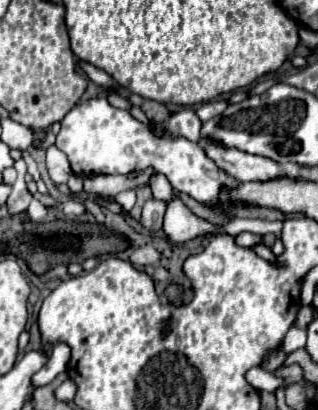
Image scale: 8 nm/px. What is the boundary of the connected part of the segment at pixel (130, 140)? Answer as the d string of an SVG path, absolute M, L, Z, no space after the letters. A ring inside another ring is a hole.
M90 98L76 104L62 120L62 130L58 134L58 148L68 156L72 172L78 176L92 174L130 174L152 166L154 172L162 172L172 188L190 194L198 202L220 206L218 192L230 182L226 172L222 172L200 148L186 138L156 138L148 124L136 120L130 112L114 108L106 98Z

